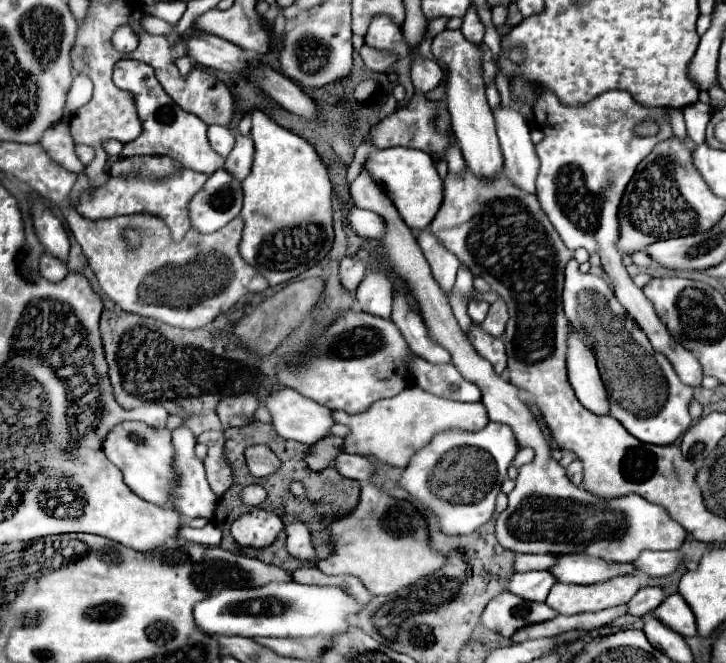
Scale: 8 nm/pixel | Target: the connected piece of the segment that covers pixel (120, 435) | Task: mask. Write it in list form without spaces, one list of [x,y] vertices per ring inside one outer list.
[[[124,421],[108,431],[102,451],[108,457],[108,461],[122,471],[124,483],[138,497],[154,505],[164,505],[168,501],[168,491],[174,487],[174,471],[172,471],[174,449],[170,443],[168,429],[154,429],[140,421]]]

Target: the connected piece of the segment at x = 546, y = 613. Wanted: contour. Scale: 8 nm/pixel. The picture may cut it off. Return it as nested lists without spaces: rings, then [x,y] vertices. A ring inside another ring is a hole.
[[[504,591],[486,605],[480,623],[486,629],[492,629],[504,637],[510,637],[514,631],[526,625],[542,623],[542,621],[554,619],[556,615],[558,613],[550,609],[546,603],[530,603]]]

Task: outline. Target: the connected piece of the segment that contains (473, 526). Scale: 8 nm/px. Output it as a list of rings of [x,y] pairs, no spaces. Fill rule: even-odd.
[[[488,423],[476,433],[446,429],[412,455],[398,485],[434,513],[444,535],[474,533],[494,517],[496,495],[506,479],[506,469],[512,463],[516,449],[518,441],[512,429],[500,423]]]

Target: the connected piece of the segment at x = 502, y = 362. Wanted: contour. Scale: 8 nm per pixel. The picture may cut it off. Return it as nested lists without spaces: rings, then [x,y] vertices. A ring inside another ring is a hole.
[[[472,323],[468,339],[470,339],[472,347],[480,353],[480,357],[488,359],[492,363],[494,371],[498,375],[502,375],[502,371],[506,369],[506,349],[504,349],[502,339],[496,339],[496,337],[484,333],[480,329],[480,325],[476,325],[476,323]]]

